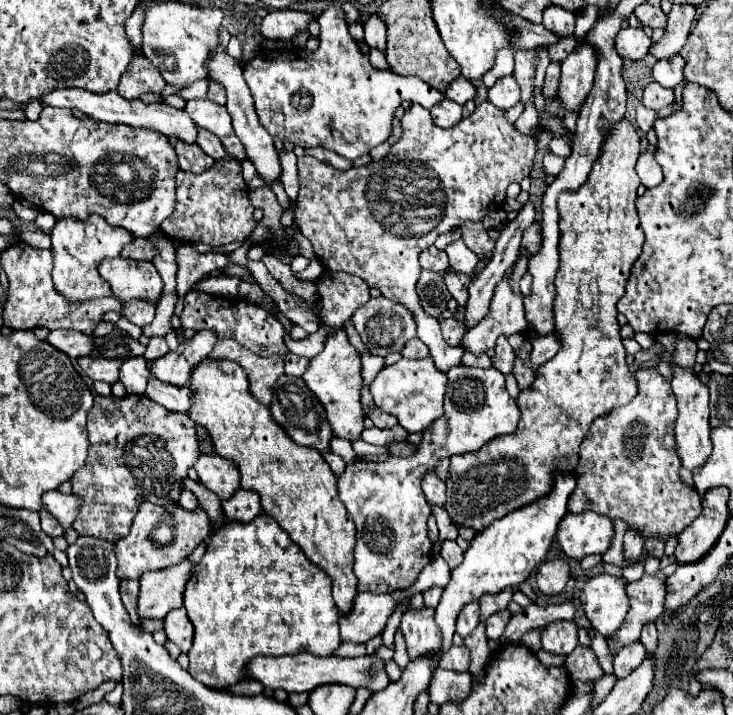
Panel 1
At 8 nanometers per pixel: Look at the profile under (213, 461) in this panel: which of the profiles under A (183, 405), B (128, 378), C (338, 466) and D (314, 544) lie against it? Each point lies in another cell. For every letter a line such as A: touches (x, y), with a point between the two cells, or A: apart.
A: apart
B: apart
C: apart
D: touches (231, 462)

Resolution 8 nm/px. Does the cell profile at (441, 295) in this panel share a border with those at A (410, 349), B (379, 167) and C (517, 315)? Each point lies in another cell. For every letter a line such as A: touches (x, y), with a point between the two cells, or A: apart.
A: apart
B: touches (419, 299)
C: apart

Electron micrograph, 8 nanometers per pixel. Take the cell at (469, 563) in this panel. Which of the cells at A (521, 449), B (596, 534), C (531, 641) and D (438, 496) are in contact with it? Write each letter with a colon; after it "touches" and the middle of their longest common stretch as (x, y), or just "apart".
A: touches (529, 503)
B: touches (557, 528)
C: apart
D: apart

